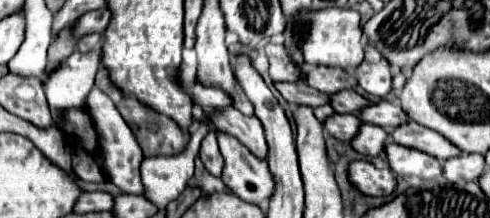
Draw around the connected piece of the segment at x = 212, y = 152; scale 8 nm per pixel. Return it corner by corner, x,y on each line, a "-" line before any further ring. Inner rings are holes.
211,129
211,133
205,137
205,141
201,143
201,151
199,151
199,157
205,165
205,169
215,175
215,177
221,177
221,169
225,167
223,163
223,157
221,157
221,151
219,151
219,145
217,145
217,139
215,139
215,129

